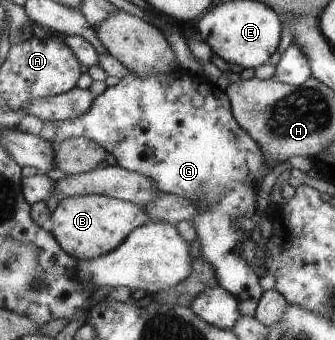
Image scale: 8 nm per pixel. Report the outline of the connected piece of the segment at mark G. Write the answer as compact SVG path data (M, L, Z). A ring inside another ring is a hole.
M182 69L170 71L166 75L154 73L152 77L140 77L138 73L132 73L124 77L118 85L108 87L94 101L92 109L77 119L43 121L40 117L25 115L21 116L17 127L23 133L36 135L50 142L79 136L96 141L114 156L118 166L154 179L162 194L178 195L194 201L198 211L192 219L192 225L200 243L202 257L214 267L218 286L238 299L241 314L254 316L257 313L259 302L265 293L261 285L262 277L258 277L248 261L242 257L239 245L249 238L249 231L241 230L236 223L238 218L256 215L260 184L263 177L276 165L270 165L270 161L266 161L262 145L237 121L226 90L203 75L195 75Z

